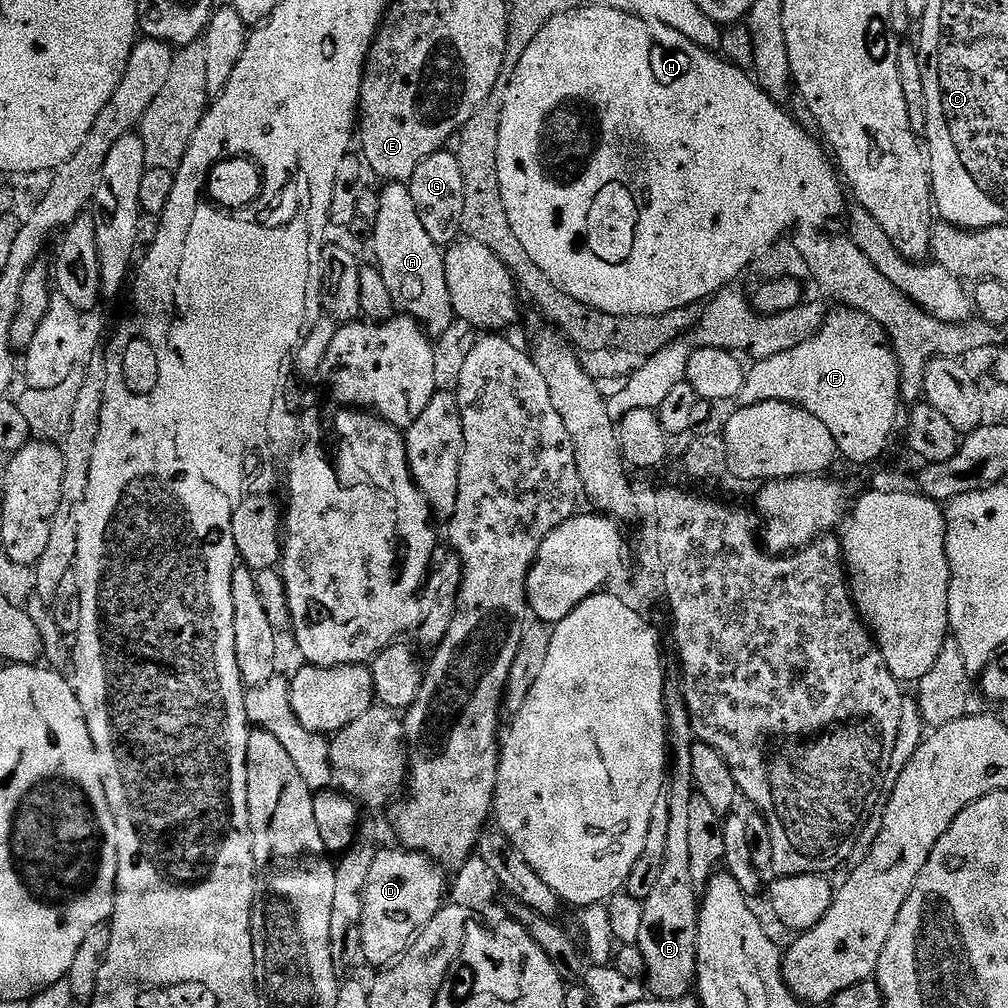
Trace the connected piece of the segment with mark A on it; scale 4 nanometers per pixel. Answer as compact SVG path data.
M388 182L379 191L380 209L374 221L376 229L372 232L372 244L376 247L375 267L380 269L382 278L386 282L386 290L390 290L393 305L401 313L411 316L420 323L429 337L444 336L451 330L452 322L454 323L450 291L447 290L445 253L442 251L441 245L436 244L433 238L426 234L407 183Z

